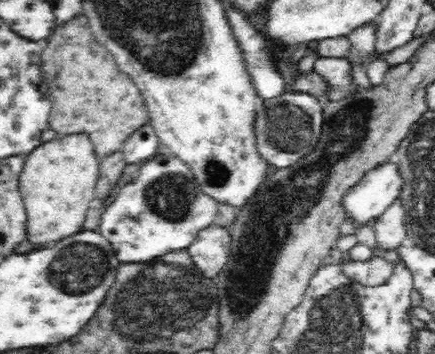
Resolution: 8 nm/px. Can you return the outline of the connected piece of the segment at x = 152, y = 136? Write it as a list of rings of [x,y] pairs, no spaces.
[[[150,120],[141,124],[131,136],[127,137],[122,144],[124,158],[128,164],[146,161],[149,157],[157,154],[157,148],[162,146],[156,129]]]

